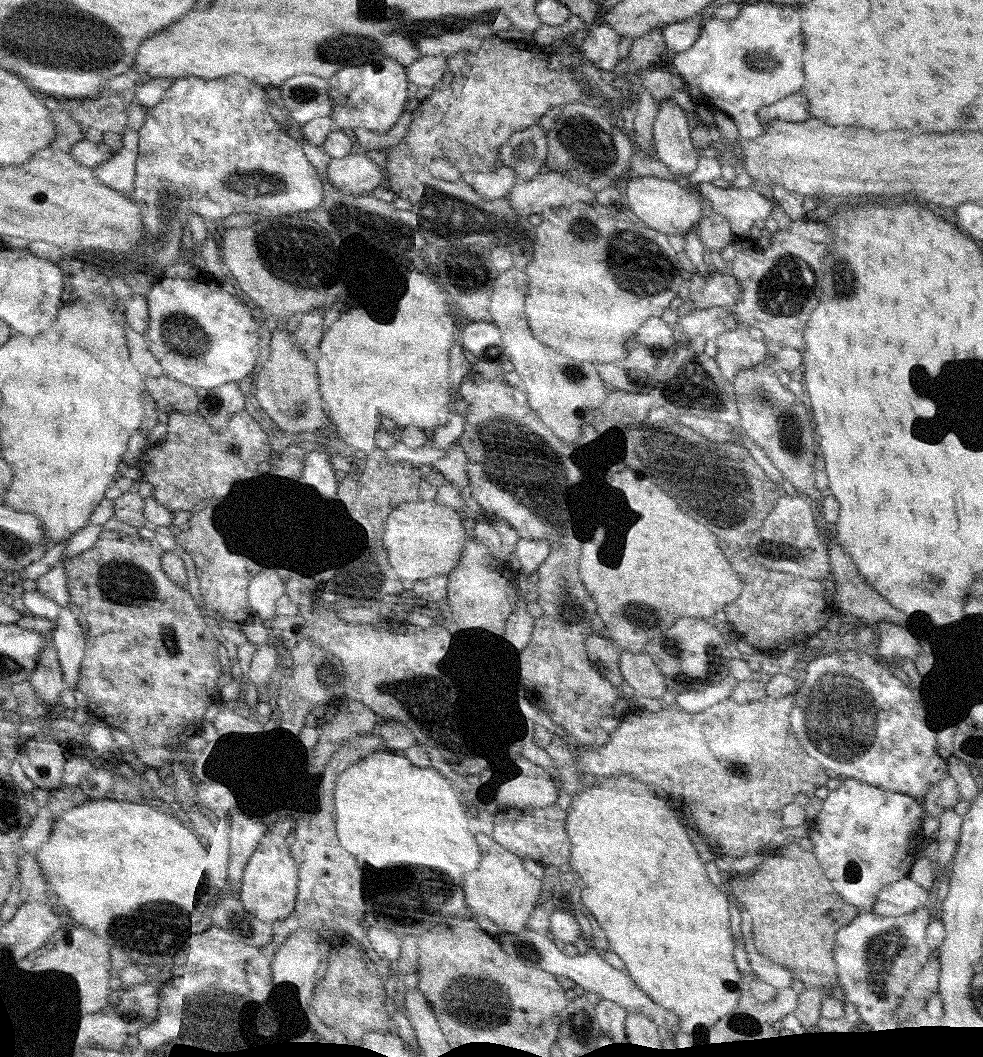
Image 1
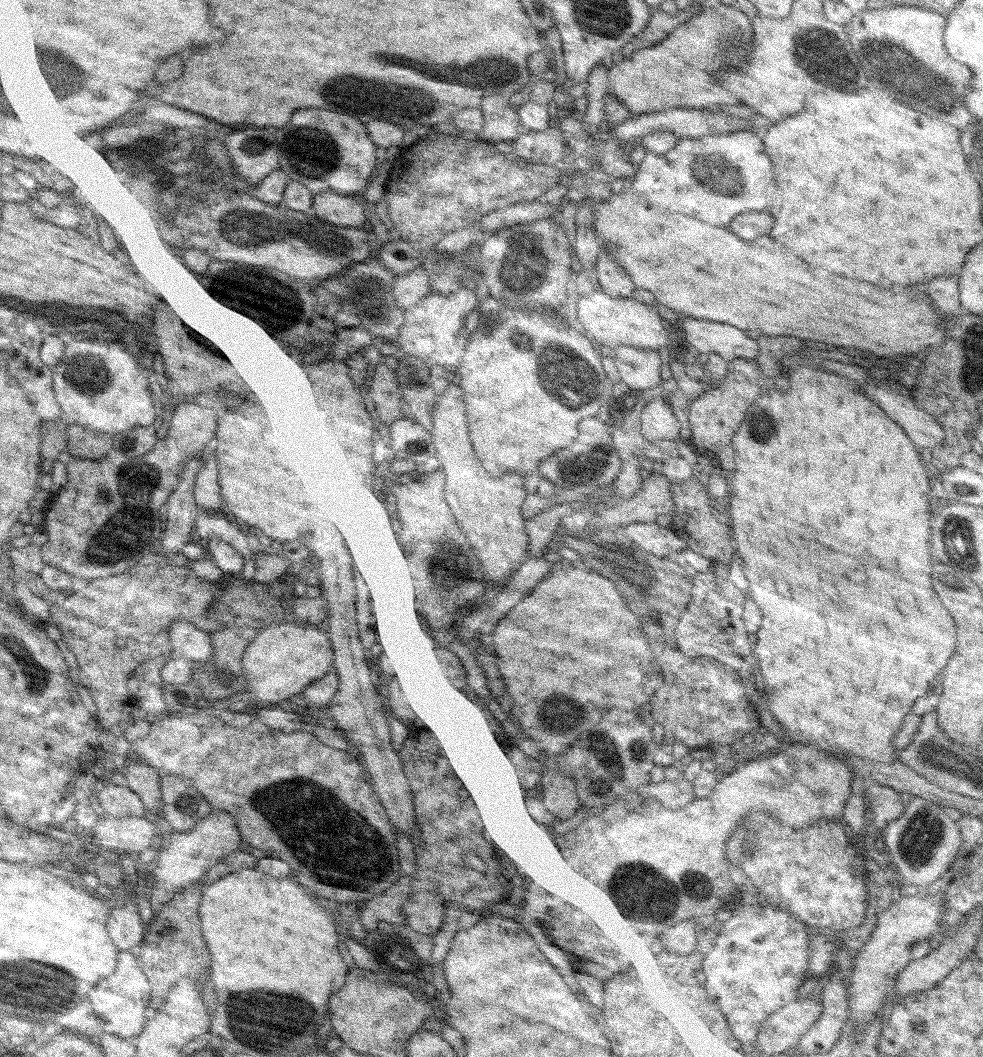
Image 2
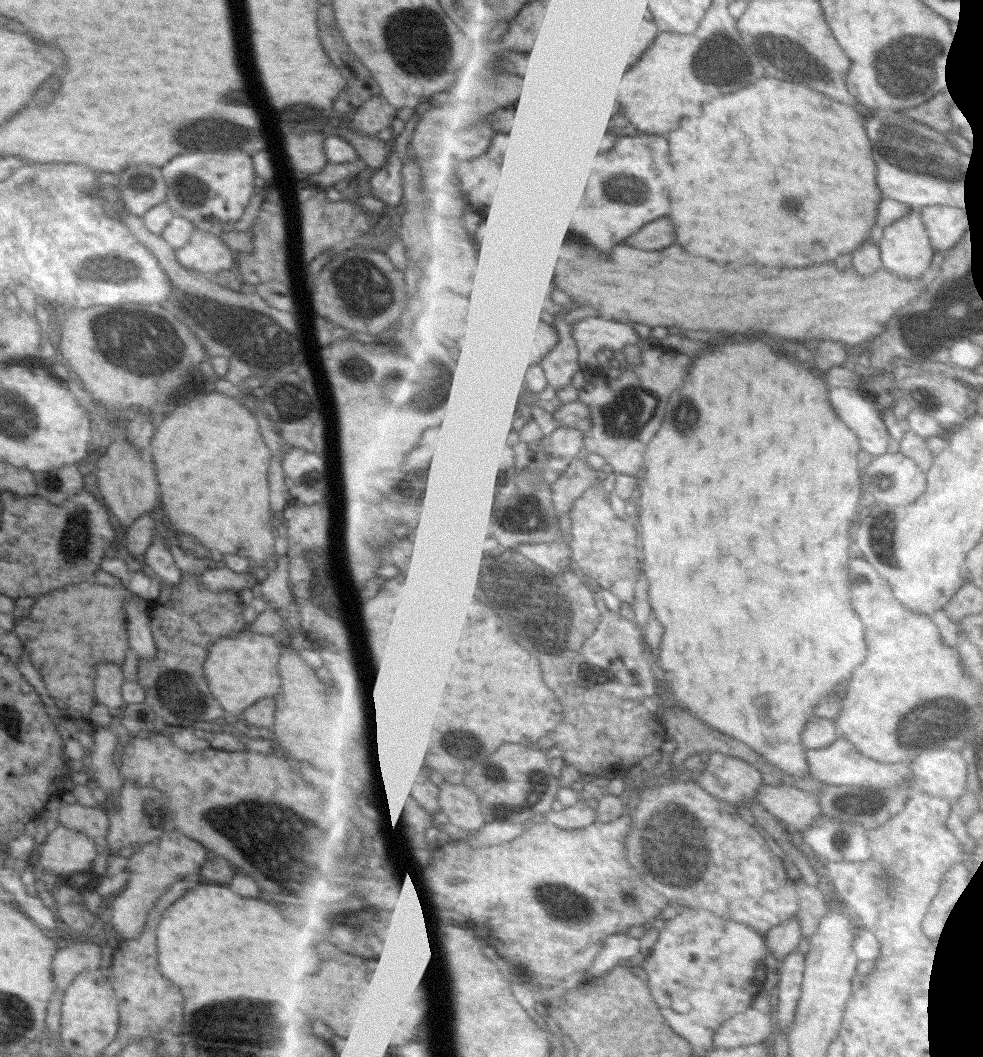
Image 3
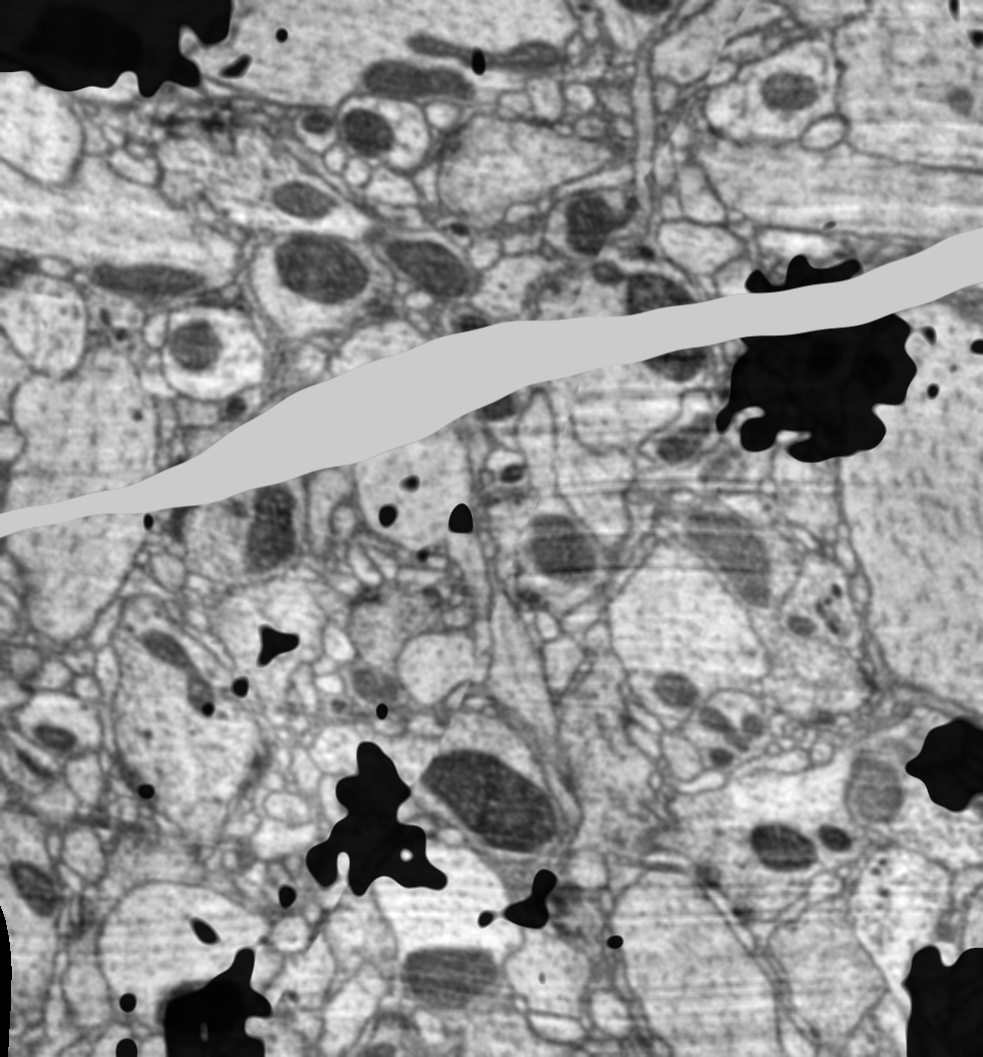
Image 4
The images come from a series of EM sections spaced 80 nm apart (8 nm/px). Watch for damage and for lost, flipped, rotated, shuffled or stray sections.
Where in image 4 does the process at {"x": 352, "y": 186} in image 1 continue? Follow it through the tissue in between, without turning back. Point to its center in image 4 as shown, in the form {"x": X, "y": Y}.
{"x": 396, "y": 190}

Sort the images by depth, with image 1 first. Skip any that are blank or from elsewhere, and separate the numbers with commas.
1, 3, 4, 2

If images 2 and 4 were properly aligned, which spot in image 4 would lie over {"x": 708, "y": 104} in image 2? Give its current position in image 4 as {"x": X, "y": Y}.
{"x": 775, "y": 24}

